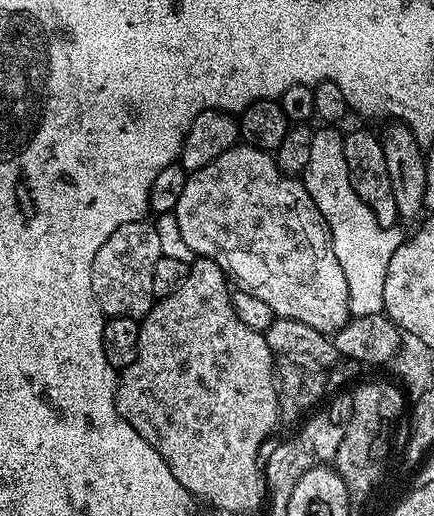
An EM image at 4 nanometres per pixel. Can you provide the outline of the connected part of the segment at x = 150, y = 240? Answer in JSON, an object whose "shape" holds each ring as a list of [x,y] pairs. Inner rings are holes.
{"shape":[[[144,219],[117,227],[117,231],[105,239],[101,251],[97,251],[97,259],[93,259],[93,295],[108,318],[142,319],[156,300],[153,295],[153,267],[157,267],[157,259],[164,256],[165,249],[158,231],[149,222]]]}

